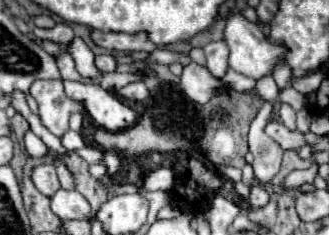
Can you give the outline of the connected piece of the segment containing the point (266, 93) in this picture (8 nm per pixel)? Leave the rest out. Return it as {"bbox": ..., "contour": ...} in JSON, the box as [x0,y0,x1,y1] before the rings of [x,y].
{"bbox":[257,78,279,104],"contour":[[[261,78],[261,80],[257,80],[257,94],[263,100],[273,102],[273,104],[279,100],[279,88],[277,88],[273,78]]]}

